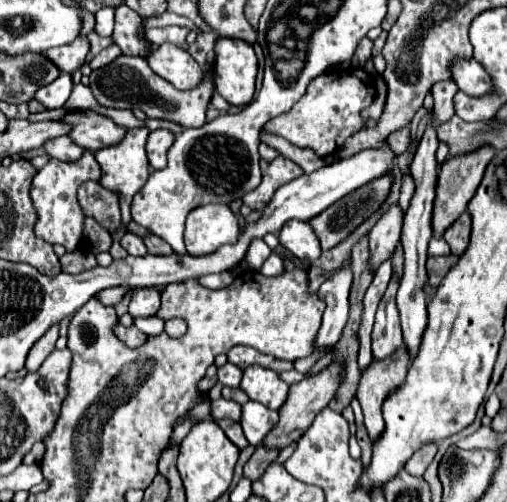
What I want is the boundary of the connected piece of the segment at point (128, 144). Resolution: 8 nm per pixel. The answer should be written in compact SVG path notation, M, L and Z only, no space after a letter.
M135 127L135 129L129 129L127 135L123 137L123 141L119 141L117 145L95 151L95 159L97 159L97 163L101 165L101 171L103 171L103 177L101 177L99 183L103 183L103 187L107 187L111 191L117 191L119 197L121 197L121 225L113 233L113 242L111 249L109 249L113 259L127 257L127 251L123 251L119 241L127 232L127 225L131 223L131 199L149 179L149 161L147 161L147 153L145 153L147 137L149 137L149 127Z

